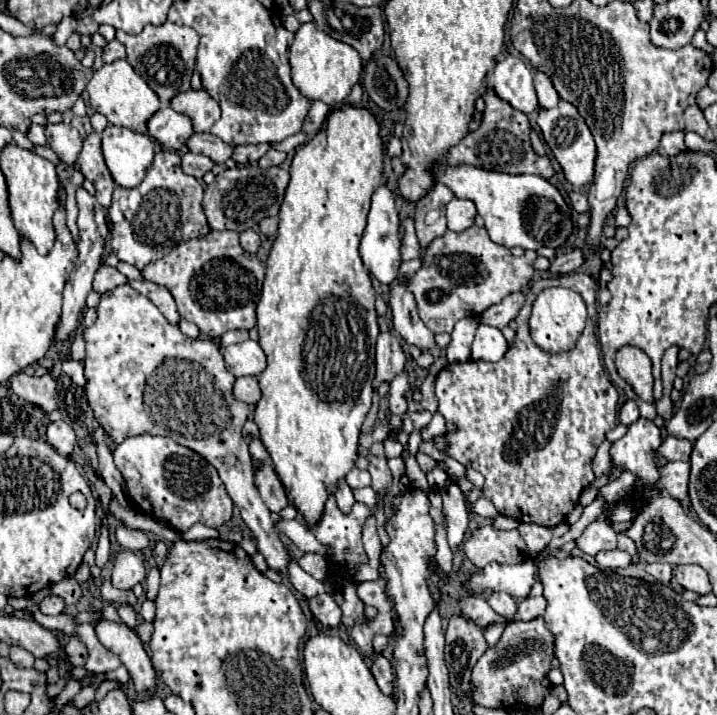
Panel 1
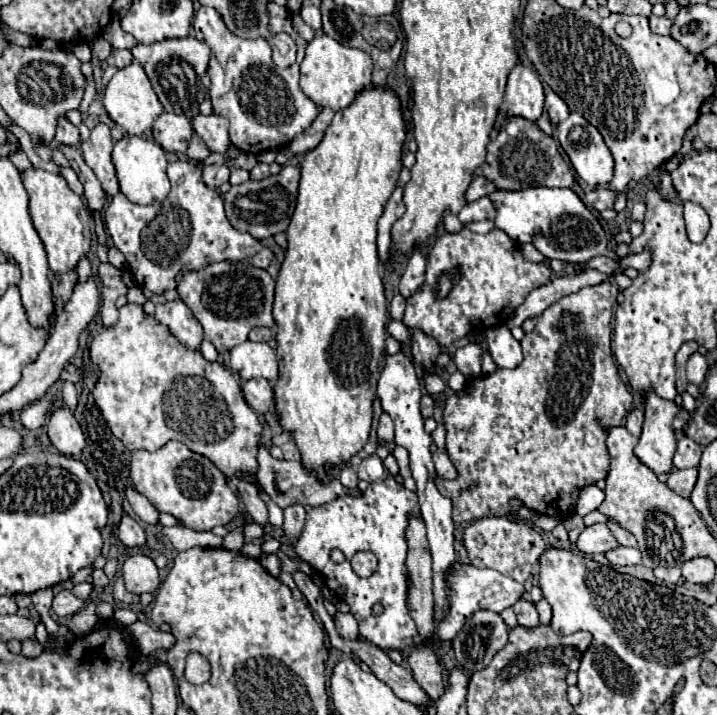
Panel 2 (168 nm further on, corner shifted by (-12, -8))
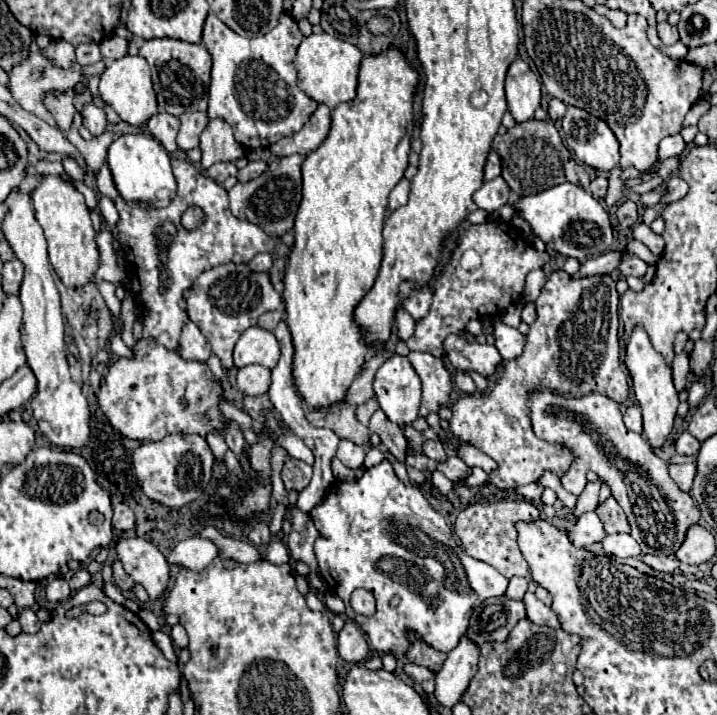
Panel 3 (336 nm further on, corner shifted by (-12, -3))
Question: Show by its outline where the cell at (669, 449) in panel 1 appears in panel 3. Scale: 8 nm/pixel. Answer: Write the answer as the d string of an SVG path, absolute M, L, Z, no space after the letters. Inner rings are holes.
M682 432L676 440L676 452L682 456L694 456L698 448L700 448L700 442L690 432Z

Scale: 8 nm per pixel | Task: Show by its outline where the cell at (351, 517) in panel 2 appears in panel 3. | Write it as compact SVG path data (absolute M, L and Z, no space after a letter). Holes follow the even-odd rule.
M388 460L366 470L366 474L356 482L332 484L326 498L310 512L310 518L320 532L320 538L314 542L314 552L322 578L326 580L328 588L344 600L346 616L362 626L370 638L370 644L378 652L406 654L412 646L408 630L416 632L428 646L450 652L464 636L472 610L486 598L504 596L508 588L508 580L496 568L462 552L462 548L452 538L452 530L448 528L446 520L430 506L420 486L404 484L394 474ZM356 588L366 588L374 594L374 616L360 616L352 610L350 594Z

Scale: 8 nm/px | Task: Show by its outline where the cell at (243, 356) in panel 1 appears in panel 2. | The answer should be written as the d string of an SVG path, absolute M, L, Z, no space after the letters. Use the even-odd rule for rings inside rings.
M244 341L230 351L230 367L242 381L264 377L274 381L278 377L276 351L268 343Z

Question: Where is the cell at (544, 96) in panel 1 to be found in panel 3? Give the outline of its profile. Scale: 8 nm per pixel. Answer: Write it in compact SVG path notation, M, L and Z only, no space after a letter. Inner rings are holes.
M552 98L552 100L550 100L550 106L548 106L550 120L552 120L552 122L560 120L560 118L564 116L564 112L566 112L566 104L564 104L564 102L560 102L558 98Z

